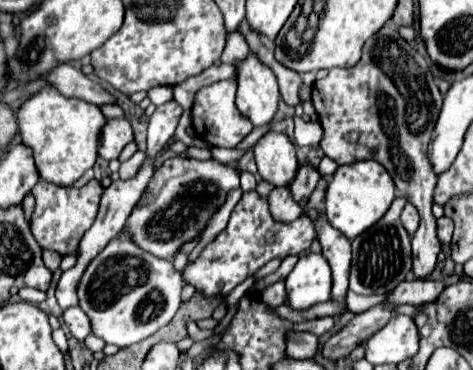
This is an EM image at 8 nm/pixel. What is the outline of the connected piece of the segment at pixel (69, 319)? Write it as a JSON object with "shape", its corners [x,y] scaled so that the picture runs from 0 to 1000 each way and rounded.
{"shape":[[[150,827],[133,843],[133,870],[163,919],[180,919],[188,903],[188,859],[167,827]]]}

